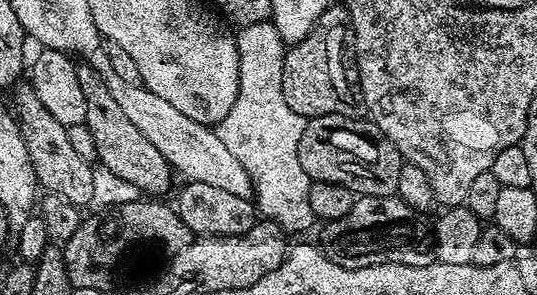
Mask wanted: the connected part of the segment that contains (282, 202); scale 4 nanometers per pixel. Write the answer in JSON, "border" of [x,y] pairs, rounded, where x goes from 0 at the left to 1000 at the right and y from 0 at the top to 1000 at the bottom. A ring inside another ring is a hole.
{"border":[[[508,75],[467,78],[453,88],[445,105],[451,108],[441,108],[439,119],[447,193],[443,325],[432,369],[425,369],[425,397],[417,397],[402,424],[406,461],[410,478],[417,478],[419,502],[439,532],[439,546],[454,559],[454,573],[466,593],[466,610],[473,617],[471,685],[479,712],[493,739],[508,742],[534,790],[570,783],[588,756],[581,695],[574,695],[574,641],[581,614],[574,586],[566,586],[555,529],[555,495],[559,464],[570,434],[570,403],[553,390],[544,369],[536,369],[536,342],[529,342],[525,210],[534,163],[527,149],[521,112],[510,95]]]}

